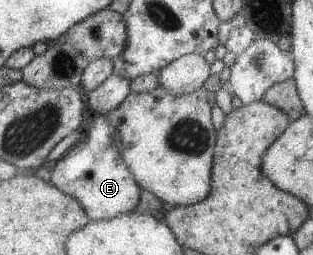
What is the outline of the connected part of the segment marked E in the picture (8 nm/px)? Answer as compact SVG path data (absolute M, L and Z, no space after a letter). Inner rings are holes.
M106 115L95 117L83 138L70 148L54 166L51 180L67 194L75 195L93 221L112 219L136 210L142 197L142 186L123 158L118 130Z

